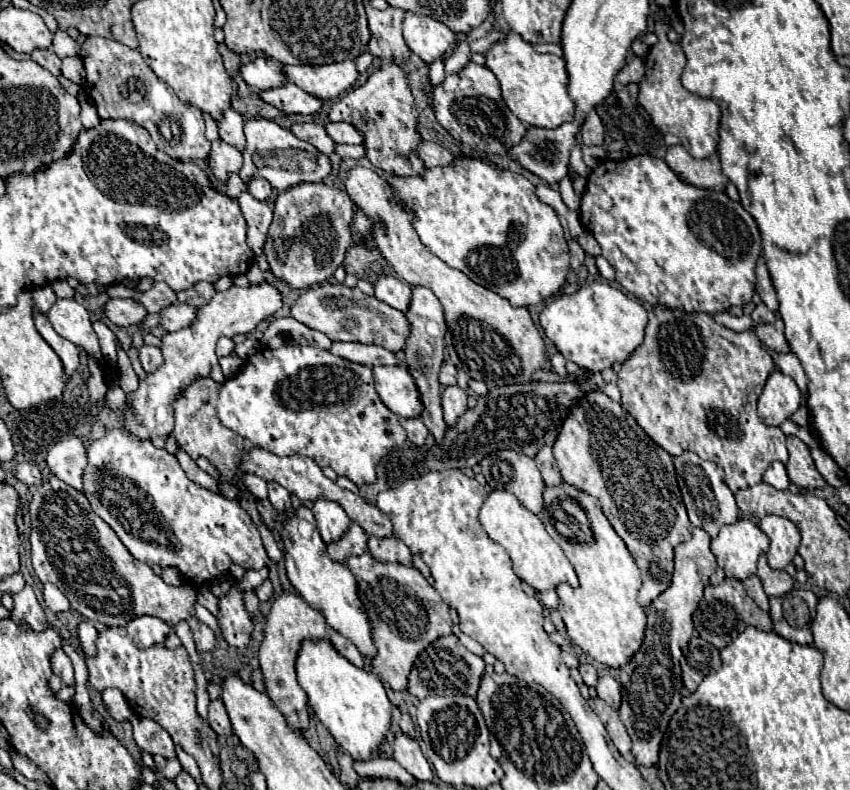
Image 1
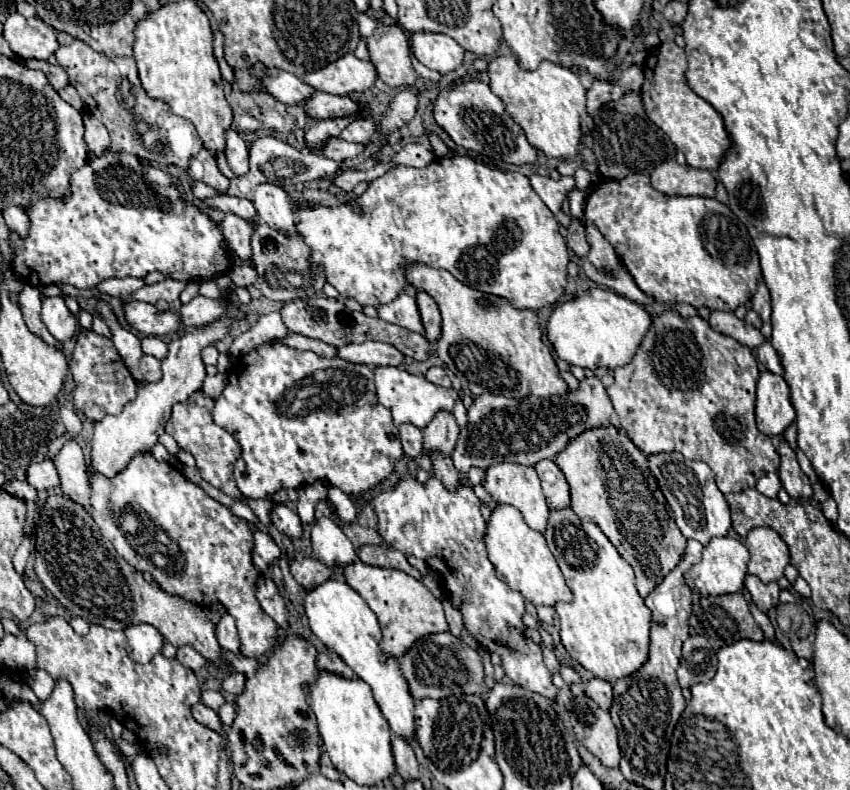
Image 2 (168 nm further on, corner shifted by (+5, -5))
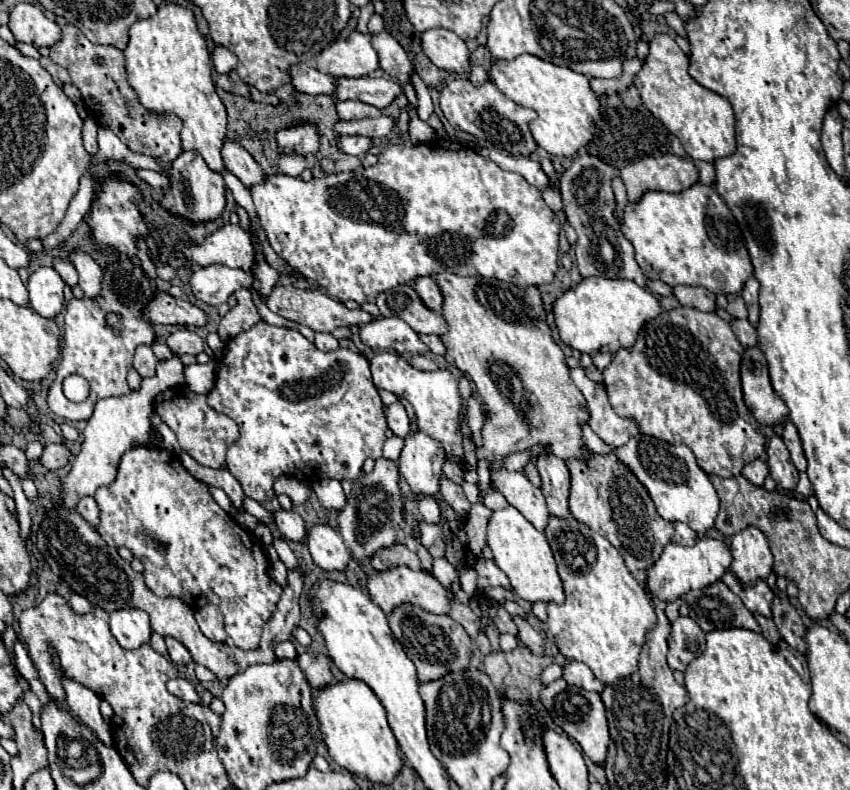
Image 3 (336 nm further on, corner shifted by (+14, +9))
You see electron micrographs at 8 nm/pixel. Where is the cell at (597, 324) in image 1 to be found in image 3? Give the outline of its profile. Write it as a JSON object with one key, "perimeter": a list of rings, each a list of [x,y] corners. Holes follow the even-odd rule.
{"perimeter":[[[585,278],[579,286],[567,290],[553,306],[555,324],[559,336],[573,350],[585,354],[609,352],[615,354],[619,348],[631,348],[641,326],[661,314],[659,300],[647,290],[637,286],[633,280],[621,278]]]}

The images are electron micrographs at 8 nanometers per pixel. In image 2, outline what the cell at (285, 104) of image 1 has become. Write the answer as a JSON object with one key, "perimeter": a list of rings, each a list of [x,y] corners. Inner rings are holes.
{"perimeter":[[[314,92],[310,100],[304,100],[302,106],[306,108],[306,114],[314,120],[320,118],[340,118],[356,114],[360,108],[360,102],[348,98],[348,96],[332,96],[324,92]]]}

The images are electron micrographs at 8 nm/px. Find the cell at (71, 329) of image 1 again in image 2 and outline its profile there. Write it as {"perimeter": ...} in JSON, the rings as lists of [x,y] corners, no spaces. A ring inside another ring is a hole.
{"perimeter":[[[62,296],[56,298],[42,298],[42,322],[46,324],[48,332],[58,340],[70,340],[78,330],[78,320],[66,308]]]}

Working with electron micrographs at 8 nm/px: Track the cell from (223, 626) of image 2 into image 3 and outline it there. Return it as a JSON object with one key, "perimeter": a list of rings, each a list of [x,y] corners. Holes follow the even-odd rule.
{"perimeter":[[[207,604],[203,608],[197,608],[195,620],[197,620],[201,632],[211,642],[225,642],[227,634],[225,634],[225,628],[223,628],[223,614],[221,614],[217,604]]]}

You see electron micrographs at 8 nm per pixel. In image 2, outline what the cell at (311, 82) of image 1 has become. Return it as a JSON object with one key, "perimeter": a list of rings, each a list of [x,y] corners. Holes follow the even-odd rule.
{"perimeter":[[[346,54],[336,62],[308,72],[302,82],[310,84],[318,92],[334,96],[348,96],[352,92],[368,90],[376,80],[376,68],[368,60],[358,60],[354,54]]]}

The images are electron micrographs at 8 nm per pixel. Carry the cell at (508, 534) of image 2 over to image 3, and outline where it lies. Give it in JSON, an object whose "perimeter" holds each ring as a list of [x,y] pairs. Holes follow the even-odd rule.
{"perimeter":[[[517,508],[493,512],[487,526],[487,544],[493,550],[495,564],[507,574],[513,592],[527,602],[563,602],[563,584],[557,574],[557,564],[543,532],[539,532]]]}

